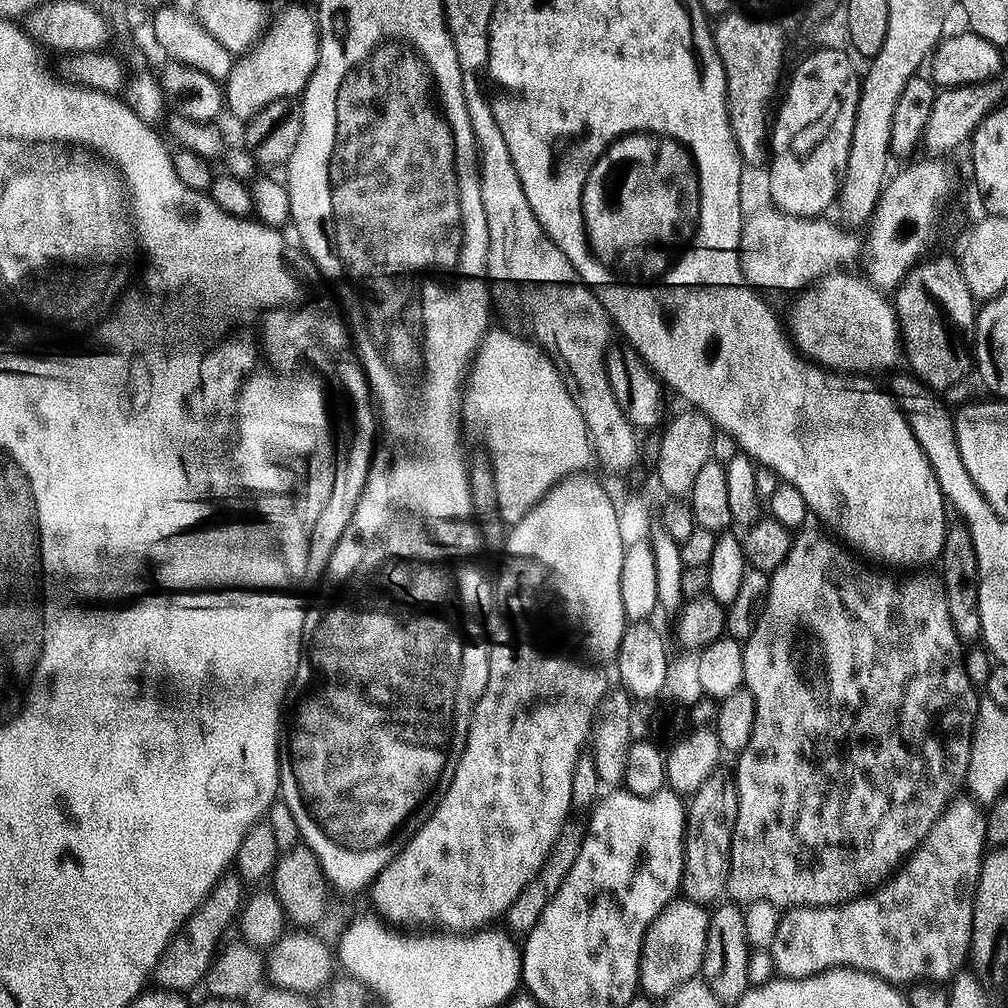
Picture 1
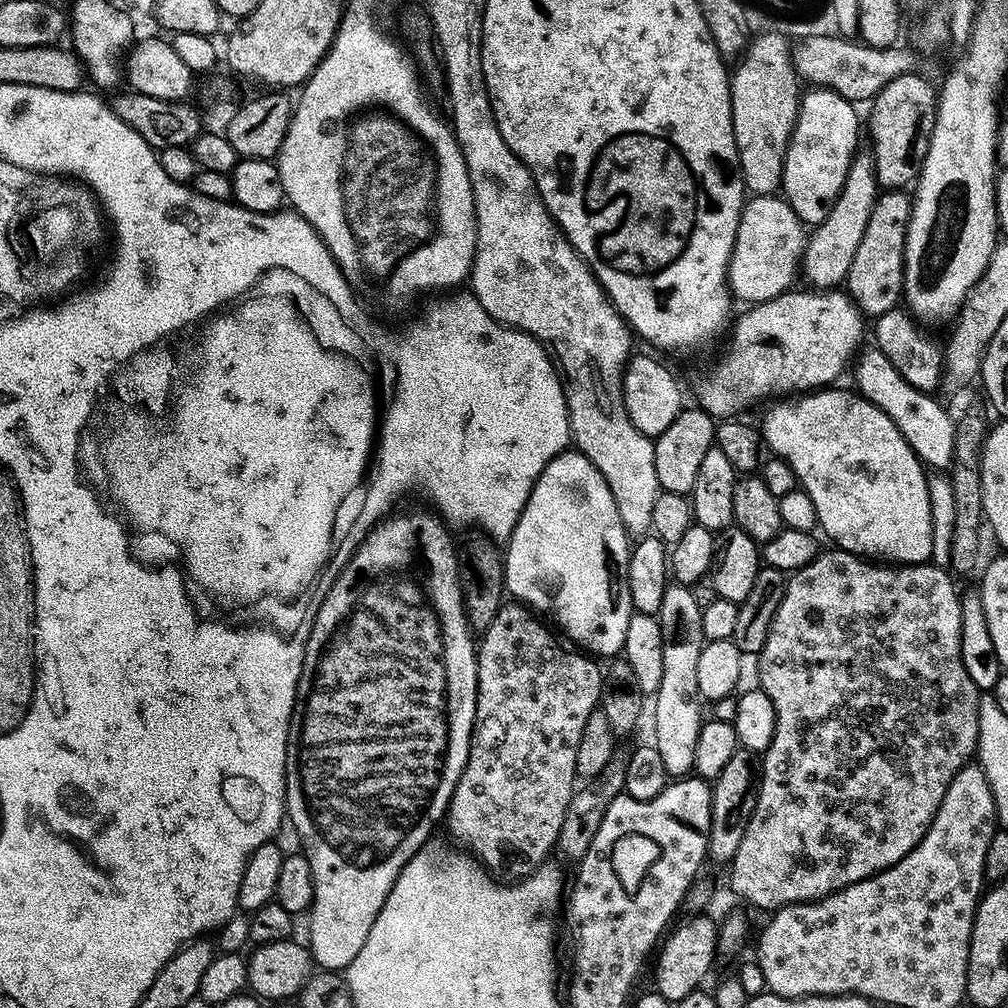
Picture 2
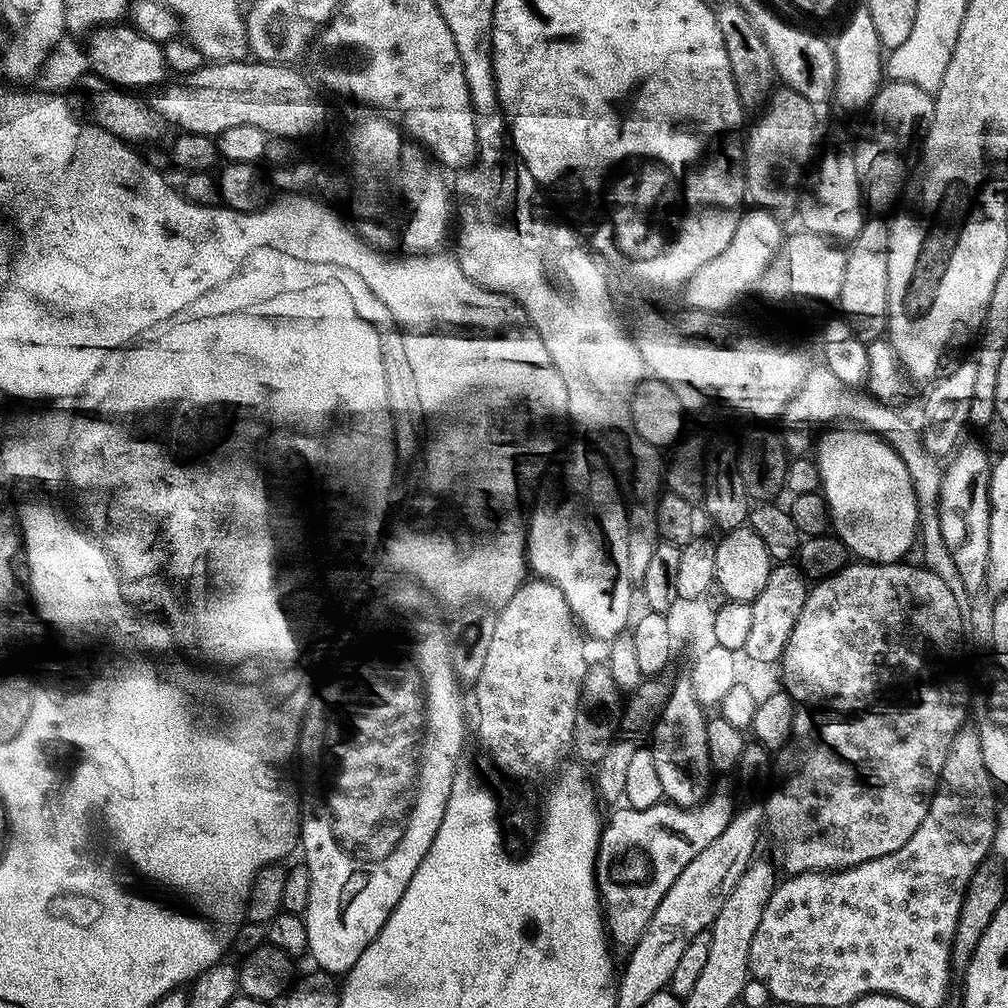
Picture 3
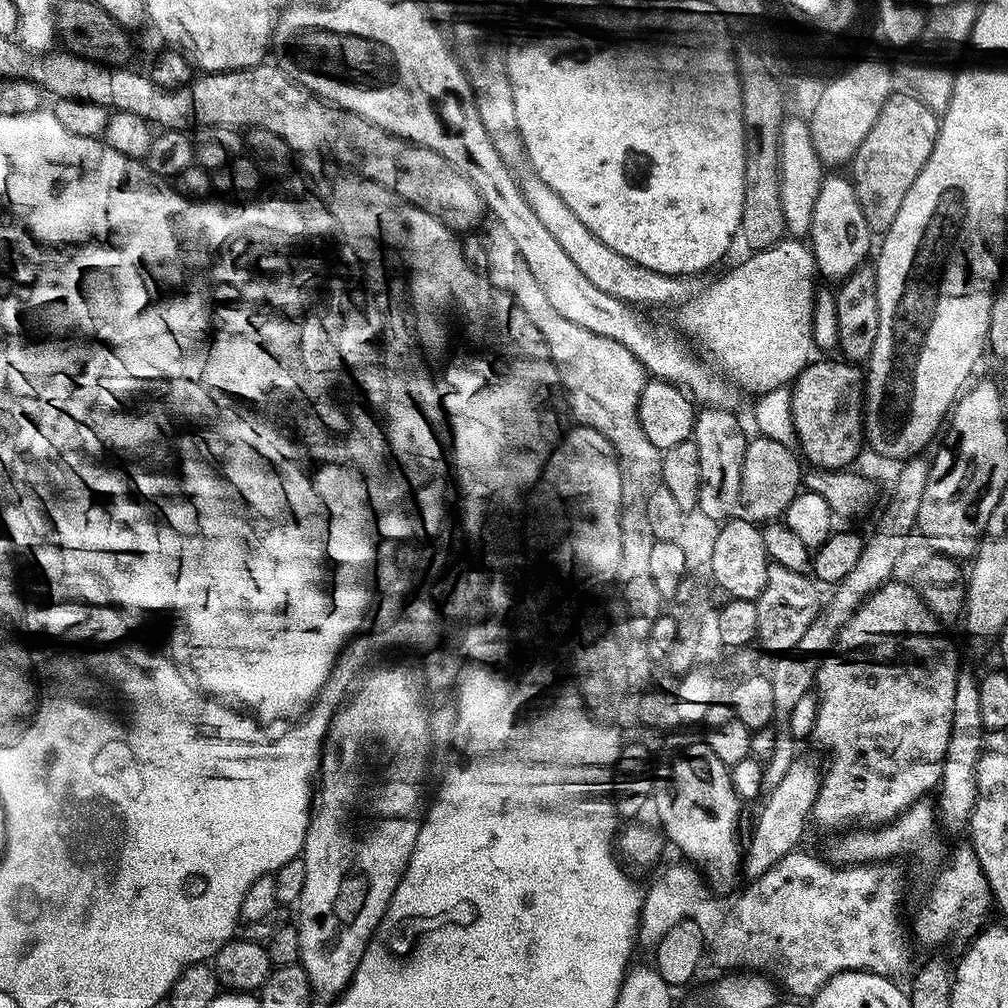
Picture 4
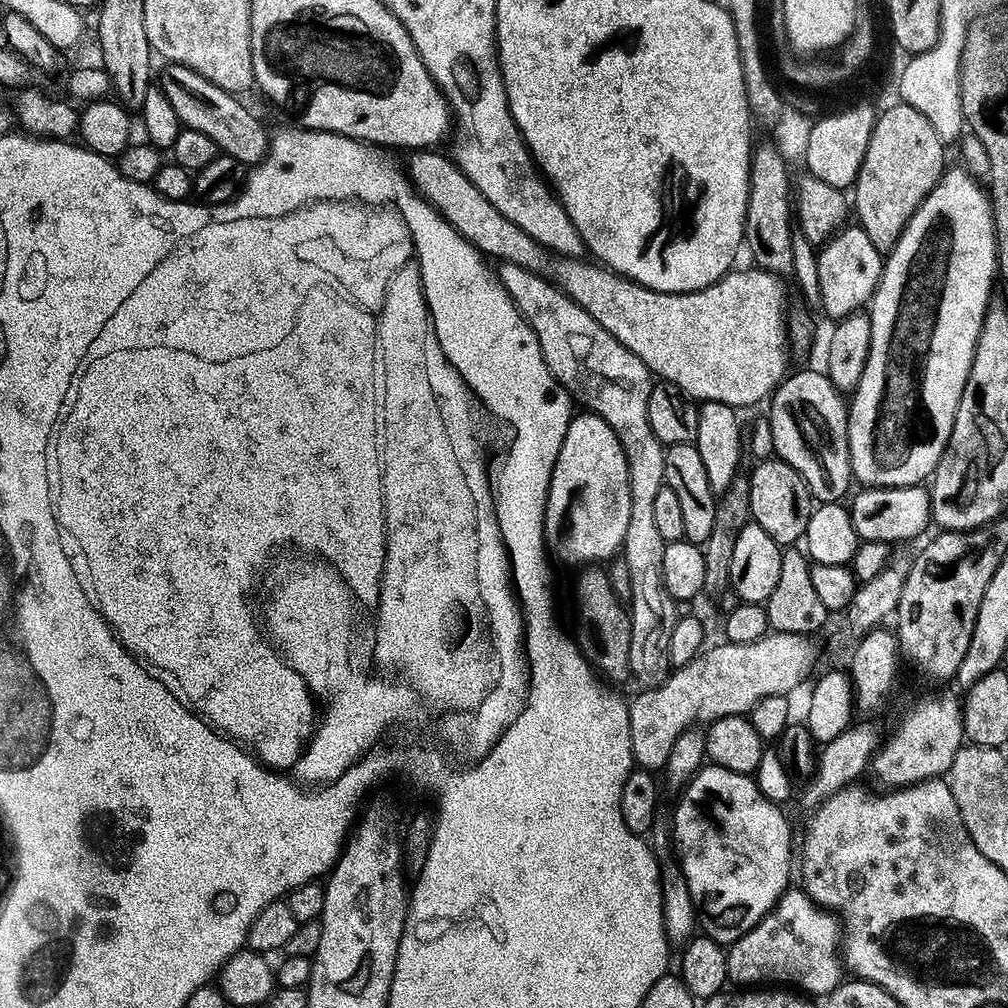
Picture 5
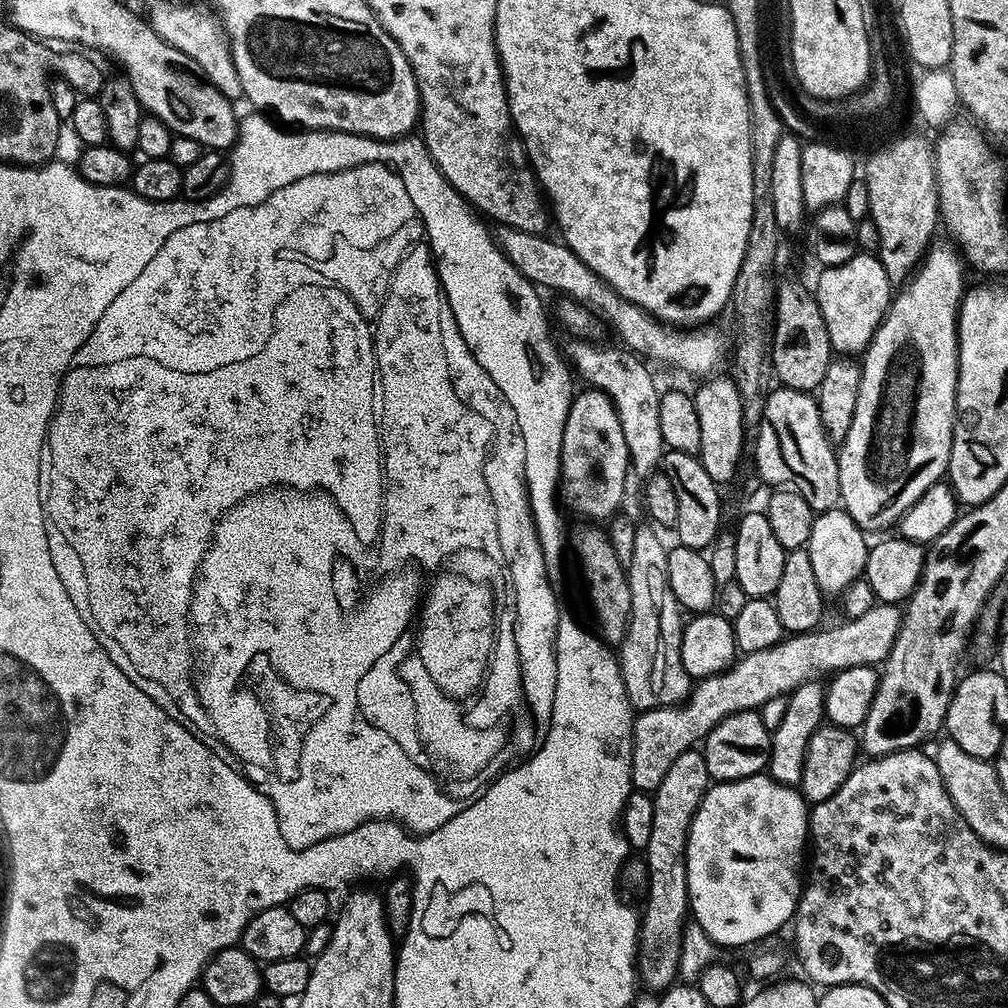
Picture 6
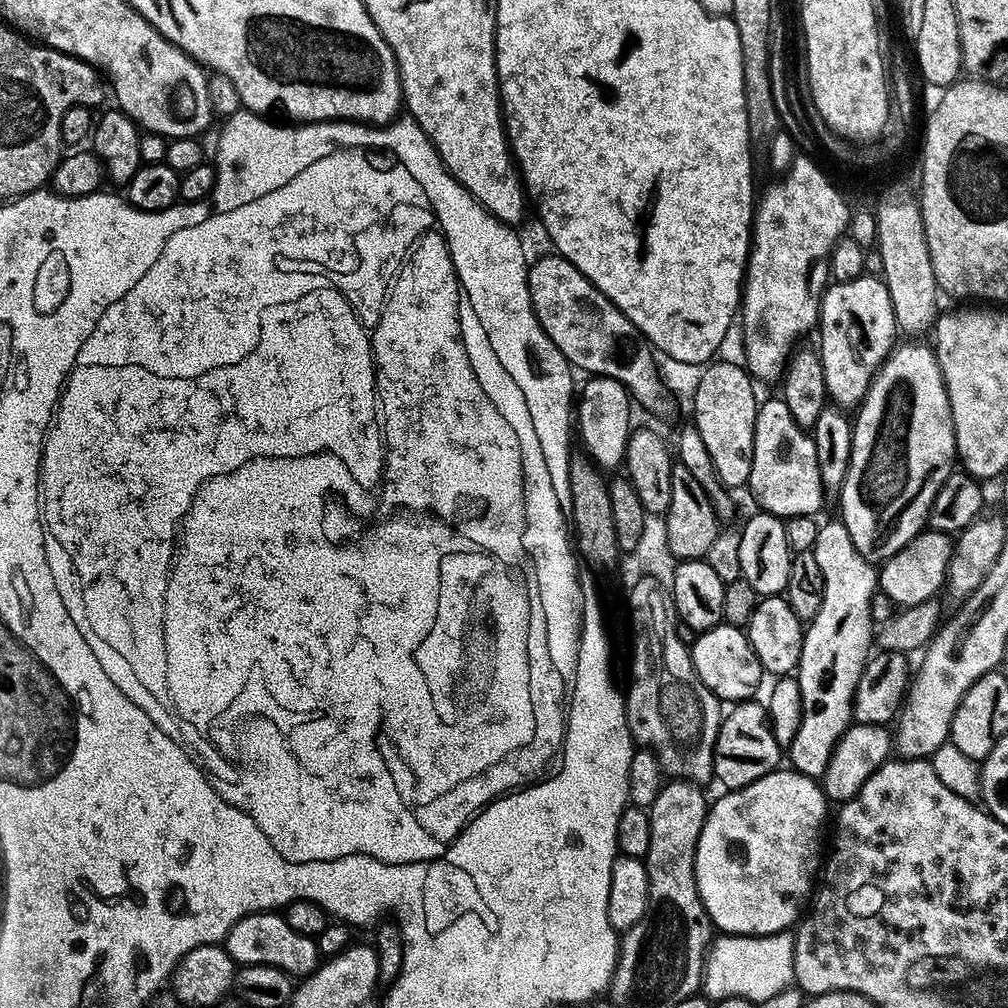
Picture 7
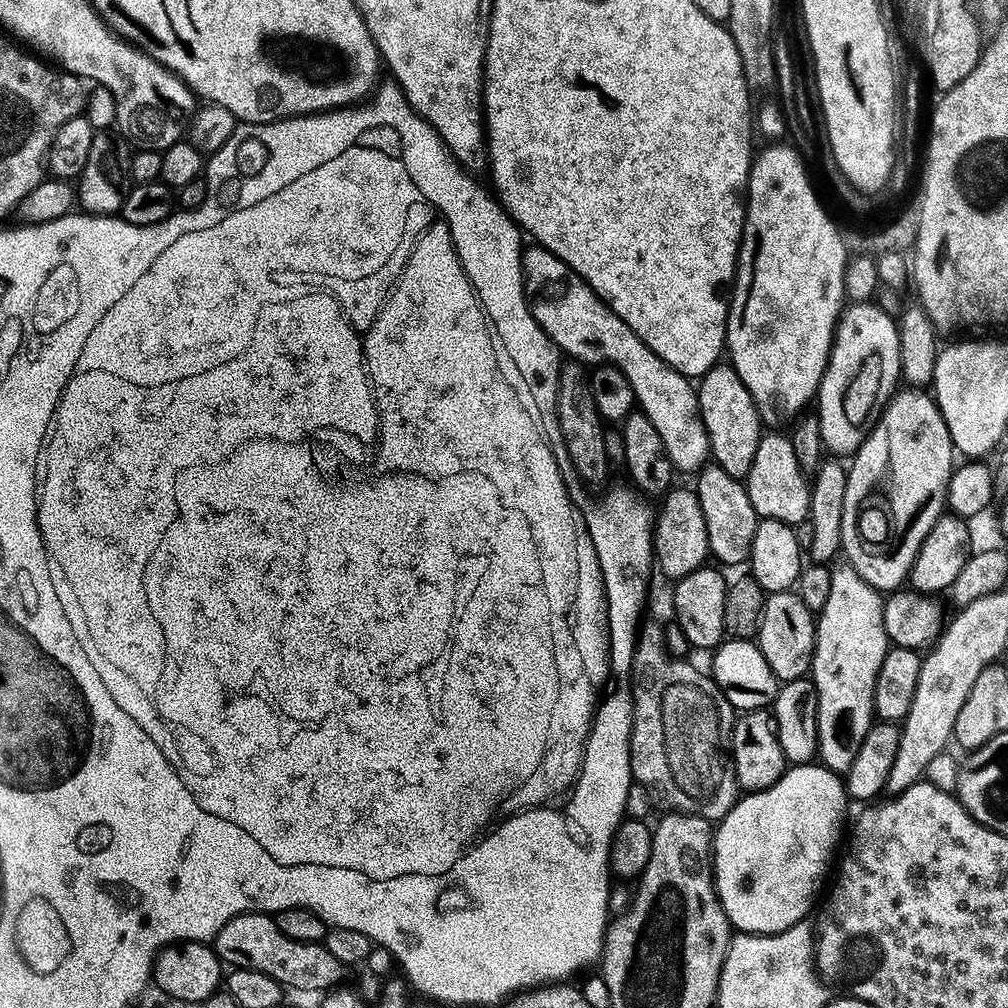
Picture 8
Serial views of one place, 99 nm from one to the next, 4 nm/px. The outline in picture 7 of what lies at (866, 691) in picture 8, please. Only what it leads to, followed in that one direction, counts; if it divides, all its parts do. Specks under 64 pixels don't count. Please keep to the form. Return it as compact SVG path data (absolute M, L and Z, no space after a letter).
M833 518L829 524L820 524L816 545L811 551L818 558L818 566L822 566L824 579L824 593L822 594L822 607L818 614L807 621L803 629L801 642L800 662L794 671L794 678L802 690L802 722L798 726L798 734L794 734L792 743L787 745L786 756L792 759L791 767L801 772L803 776L820 778L832 751L840 736L853 723L852 699L858 686L858 678L862 674L865 664L870 659L874 648L874 623L871 618L871 598L878 590L878 572L873 561L868 560L854 546L850 538L850 530L846 530L843 520Z

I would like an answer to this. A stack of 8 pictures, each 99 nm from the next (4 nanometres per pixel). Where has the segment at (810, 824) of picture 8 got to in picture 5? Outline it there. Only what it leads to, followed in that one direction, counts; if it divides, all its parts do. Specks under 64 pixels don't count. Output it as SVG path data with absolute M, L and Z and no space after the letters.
M711 762L684 785L679 793L676 812L670 816L670 835L678 853L680 869L688 883L693 905L702 917L702 928L721 946L730 946L742 938L780 901L789 887L788 875L793 875L792 828L775 799L763 796L751 775L731 772Z

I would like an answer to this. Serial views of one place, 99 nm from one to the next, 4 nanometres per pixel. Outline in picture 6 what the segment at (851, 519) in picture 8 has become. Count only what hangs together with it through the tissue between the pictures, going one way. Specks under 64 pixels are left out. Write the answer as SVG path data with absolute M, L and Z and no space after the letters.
M933 239L915 272L904 288L895 293L888 313L878 326L874 338L862 356L858 406L854 406L854 422L843 444L838 448L838 482L840 499L845 512L854 518L865 533L880 532L895 525L904 512L930 486L945 479L950 462L952 427L956 424L956 383L958 382L958 338L956 315L964 299L965 261L951 239Z

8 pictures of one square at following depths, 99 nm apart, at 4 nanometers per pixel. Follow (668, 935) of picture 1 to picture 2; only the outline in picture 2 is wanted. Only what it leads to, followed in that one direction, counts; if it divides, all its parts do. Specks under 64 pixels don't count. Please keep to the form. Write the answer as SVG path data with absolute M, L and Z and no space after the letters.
M692 916L689 920L678 924L663 937L654 956L654 960L656 958L655 995L666 998L670 1002L679 1002L690 993L697 991L703 985L700 983L707 978L715 956L718 956L716 946L718 924L715 919L712 921L708 916Z

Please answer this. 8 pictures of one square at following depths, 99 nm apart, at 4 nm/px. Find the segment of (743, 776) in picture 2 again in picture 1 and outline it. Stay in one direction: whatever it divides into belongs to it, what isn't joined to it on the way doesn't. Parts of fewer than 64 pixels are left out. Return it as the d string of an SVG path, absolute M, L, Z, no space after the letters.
M718 766L691 795L685 811L684 866L681 893L695 904L711 905L727 891L730 846L735 819L738 818L738 796L735 773Z

